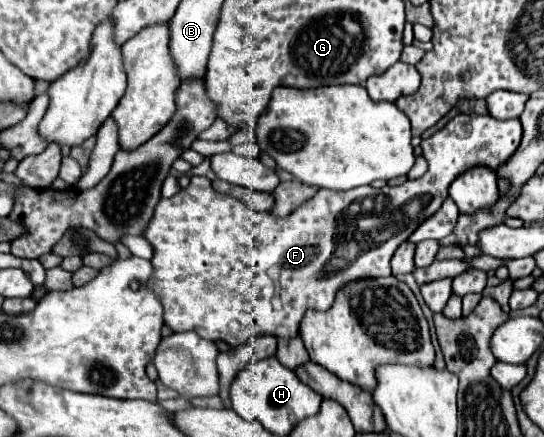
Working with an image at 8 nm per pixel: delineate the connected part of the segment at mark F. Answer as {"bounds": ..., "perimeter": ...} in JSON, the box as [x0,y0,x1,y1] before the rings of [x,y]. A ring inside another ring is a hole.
{"bounds":[144,115,522,347],"perimeter":[[[456,115],[440,131],[422,141],[428,171],[420,179],[406,181],[398,187],[386,185],[378,193],[372,187],[358,187],[350,191],[320,189],[286,219],[276,219],[270,213],[254,213],[234,197],[216,193],[206,177],[192,177],[186,189],[170,199],[160,199],[144,233],[144,237],[154,247],[154,275],[150,277],[150,287],[158,301],[162,301],[164,323],[174,333],[196,331],[208,341],[226,341],[230,347],[244,345],[248,339],[260,333],[274,337],[296,337],[304,311],[310,307],[320,311],[328,309],[336,291],[346,281],[390,277],[390,259],[394,251],[414,233],[422,221],[440,209],[442,201],[448,197],[448,187],[458,177],[458,173],[474,165],[488,165],[496,169],[516,151],[520,139],[522,125],[518,119],[498,121],[492,115]],[[376,197],[384,197],[380,207],[376,207]],[[340,239],[354,239],[358,243],[360,251],[352,263],[332,263]]]}

